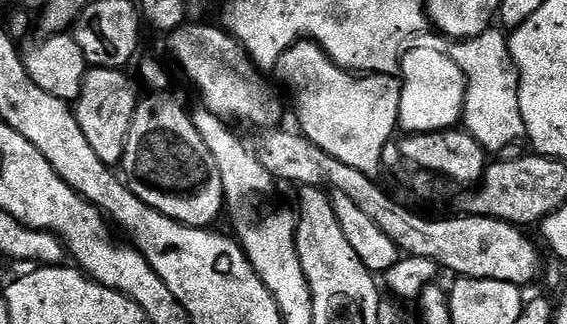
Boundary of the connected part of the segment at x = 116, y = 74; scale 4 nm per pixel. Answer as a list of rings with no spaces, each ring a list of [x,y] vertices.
[[[90,68],[85,74],[81,93],[75,102],[75,112],[79,127],[83,127],[83,136],[91,143],[95,155],[104,165],[117,167],[131,131],[131,119],[137,110],[139,93],[133,90],[133,81],[128,72],[120,69]]]

